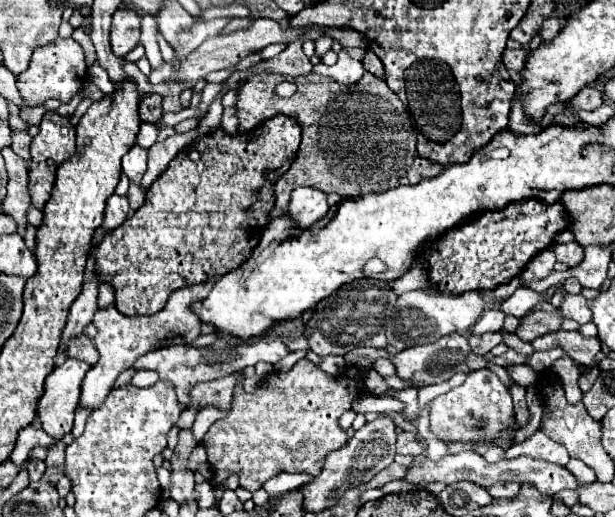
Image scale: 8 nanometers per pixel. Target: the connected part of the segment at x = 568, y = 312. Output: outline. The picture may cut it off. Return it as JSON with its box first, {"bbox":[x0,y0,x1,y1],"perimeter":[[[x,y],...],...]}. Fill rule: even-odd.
{"bbox":[560,295,592,323],"perimeter":[[[566,295],[564,303],[560,307],[560,313],[566,319],[574,319],[578,323],[588,323],[592,319],[588,303],[586,303],[586,299],[582,295]]]}

